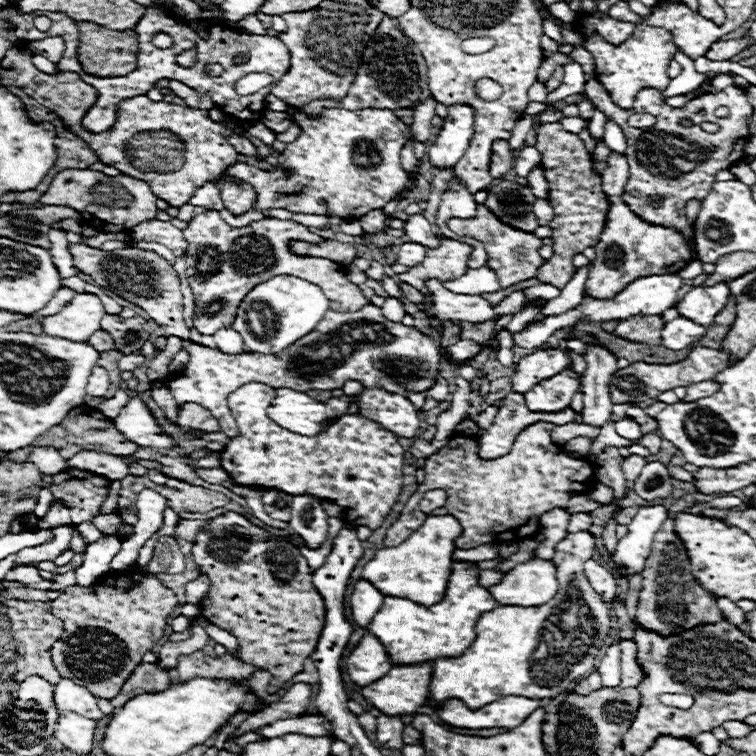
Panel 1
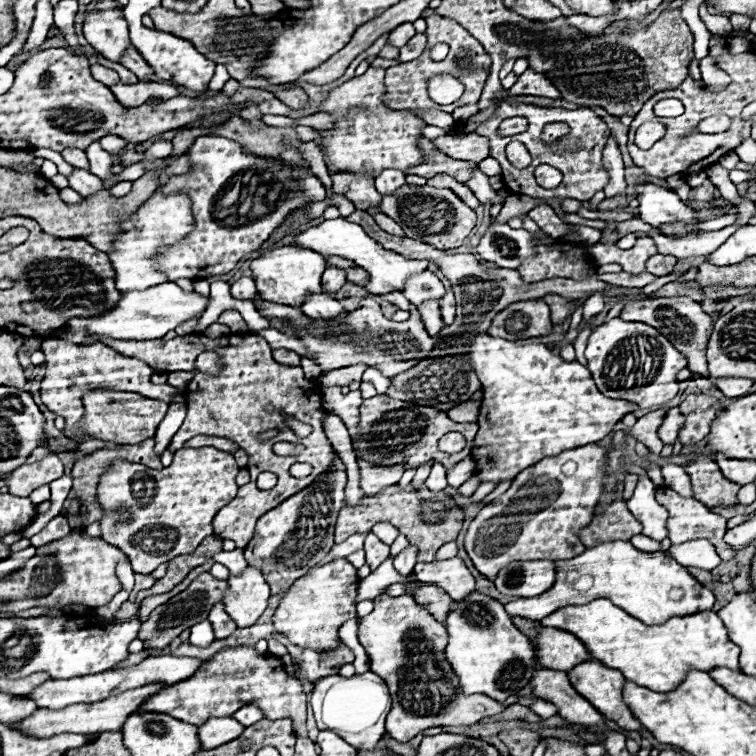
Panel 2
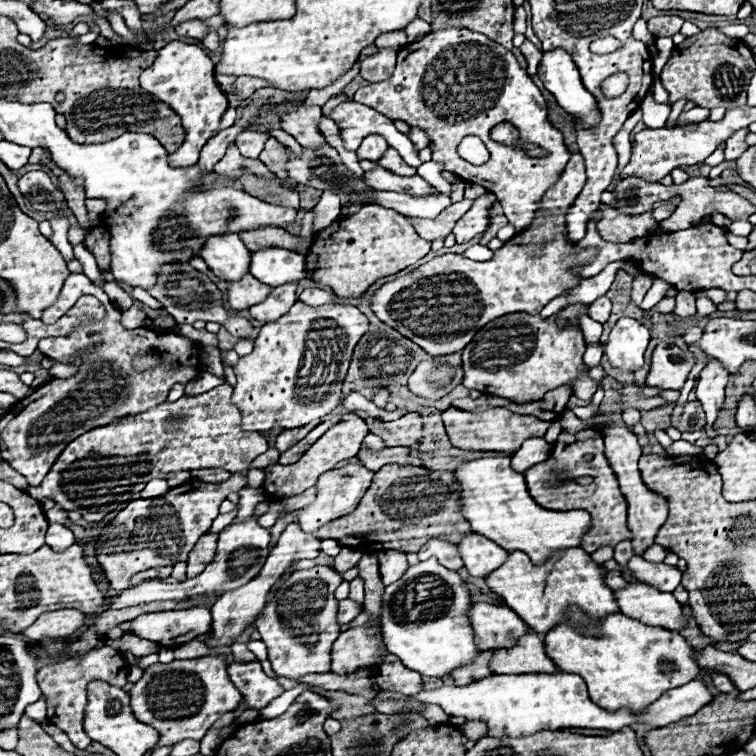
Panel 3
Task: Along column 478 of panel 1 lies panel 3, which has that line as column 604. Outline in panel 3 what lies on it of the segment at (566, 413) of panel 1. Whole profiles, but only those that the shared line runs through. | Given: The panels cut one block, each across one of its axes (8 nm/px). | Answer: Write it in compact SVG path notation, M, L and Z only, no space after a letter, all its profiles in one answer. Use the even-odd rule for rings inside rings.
M620 426L606 428L604 430L604 454L610 462L610 466L614 468L618 482L620 482L620 490L628 502L628 530L632 530L632 550L636 556L644 556L644 550L648 550L648 546L654 544L654 538L656 538L660 526L666 522L668 502L666 502L666 498L652 494L646 488L646 484L642 482L640 470L638 470L638 458L642 452L640 452L638 440L632 430L620 428Z

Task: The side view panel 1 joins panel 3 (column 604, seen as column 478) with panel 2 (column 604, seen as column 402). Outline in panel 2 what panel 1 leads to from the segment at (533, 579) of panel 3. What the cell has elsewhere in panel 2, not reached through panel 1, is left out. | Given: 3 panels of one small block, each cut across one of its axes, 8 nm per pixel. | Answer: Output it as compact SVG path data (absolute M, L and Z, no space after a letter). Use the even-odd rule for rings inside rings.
M606 598L592 600L582 606L564 606L546 616L540 624L550 628L560 628L574 634L590 652L592 658L600 660L604 666L620 670L626 680L632 680L654 692L674 690L690 668L708 672L716 666L738 668L740 648L728 638L728 630L714 612L698 612L690 616L674 616L664 624L646 626L644 622L632 618L622 608L614 606Z

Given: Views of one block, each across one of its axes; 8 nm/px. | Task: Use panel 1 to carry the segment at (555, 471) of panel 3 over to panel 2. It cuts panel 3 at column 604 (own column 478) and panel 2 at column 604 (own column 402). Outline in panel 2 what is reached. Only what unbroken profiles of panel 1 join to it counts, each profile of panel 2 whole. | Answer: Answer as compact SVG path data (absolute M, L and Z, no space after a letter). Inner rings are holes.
M614 498L600 514L592 518L592 522L578 534L584 546L596 546L600 542L610 540L630 540L640 534L636 518L632 518L626 508L624 498Z

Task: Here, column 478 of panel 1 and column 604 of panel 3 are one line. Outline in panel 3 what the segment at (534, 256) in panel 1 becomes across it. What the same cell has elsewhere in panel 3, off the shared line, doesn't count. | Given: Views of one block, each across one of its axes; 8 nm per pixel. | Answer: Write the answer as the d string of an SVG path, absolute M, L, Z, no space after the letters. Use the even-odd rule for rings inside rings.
M604 204L598 210L602 212L602 216L596 222L596 230L606 242L628 242L632 238L650 234L658 226L650 212L644 212L640 216L628 216Z

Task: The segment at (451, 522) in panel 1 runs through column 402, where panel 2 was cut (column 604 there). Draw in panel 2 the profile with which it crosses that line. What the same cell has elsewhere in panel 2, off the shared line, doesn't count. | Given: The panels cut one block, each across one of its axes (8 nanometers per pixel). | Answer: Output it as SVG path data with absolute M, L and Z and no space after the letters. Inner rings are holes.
M616 540L596 544L572 560L556 560L556 570L558 578L552 590L532 598L512 600L506 604L506 612L510 616L522 616L540 622L544 616L562 606L588 604L596 598L608 598L644 624L662 624L670 616L698 614L710 610L714 604L714 594L666 552L640 552L630 542Z

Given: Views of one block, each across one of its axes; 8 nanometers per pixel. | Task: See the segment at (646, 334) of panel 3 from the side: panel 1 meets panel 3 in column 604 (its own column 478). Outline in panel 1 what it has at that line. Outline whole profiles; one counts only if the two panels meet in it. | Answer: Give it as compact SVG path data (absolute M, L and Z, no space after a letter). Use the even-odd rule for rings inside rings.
M368 302L356 312L332 312L318 322L318 326L296 340L292 346L280 354L222 354L218 350L182 340L184 350L190 360L184 366L182 376L170 380L170 390L176 404L196 402L208 408L220 422L220 432L228 438L240 434L240 428L228 408L228 396L248 382L262 382L272 388L292 386L292 390L336 390L348 380L360 382L364 388L384 388L394 394L408 396L412 392L426 392L434 386L436 376L440 376L442 358L454 358L458 362L472 360L480 354L480 344L474 340L458 340L448 350L444 350L430 334L420 332L414 326L404 326L402 322L390 322L382 316L380 306Z

